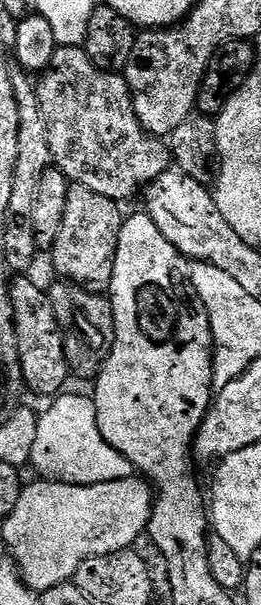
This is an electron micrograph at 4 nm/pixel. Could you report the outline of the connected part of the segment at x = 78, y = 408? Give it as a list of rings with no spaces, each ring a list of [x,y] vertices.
[[[68,393],[58,396],[50,404],[54,405],[37,418],[32,468],[37,468],[42,478],[66,481],[68,485],[94,485],[127,479],[134,472],[133,465],[103,439],[92,396]]]

